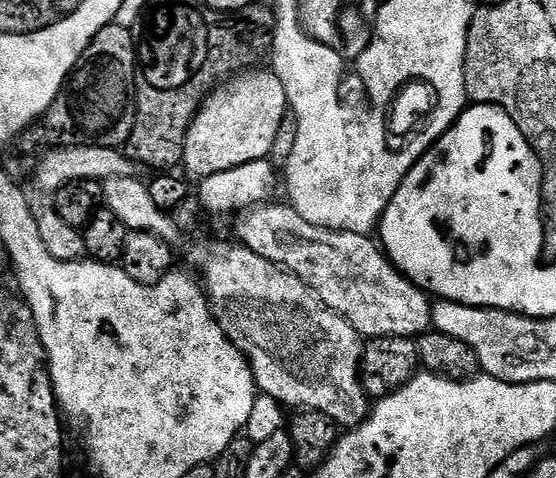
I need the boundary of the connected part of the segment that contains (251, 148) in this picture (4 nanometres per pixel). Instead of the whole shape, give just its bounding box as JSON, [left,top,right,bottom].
[182,69,288,181]

